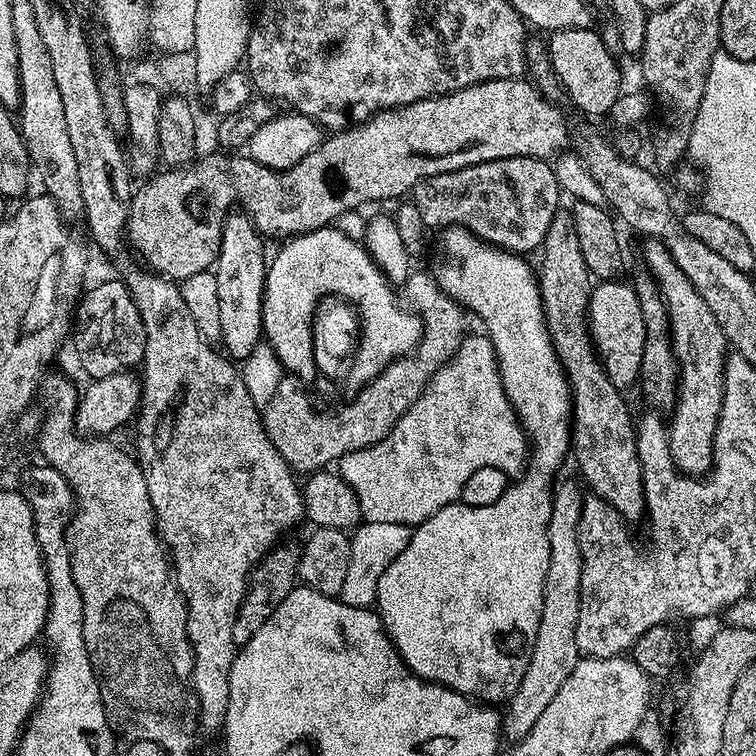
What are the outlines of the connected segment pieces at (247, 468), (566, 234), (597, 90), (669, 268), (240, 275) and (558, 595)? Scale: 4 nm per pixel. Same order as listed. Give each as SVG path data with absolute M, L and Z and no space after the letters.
M143 267L140 268L132 268L122 276L134 298L134 306L138 306L138 314L142 314L142 326L146 326L146 350L142 361L142 369L144 368L142 403L138 409L138 419L135 421L135 424L137 423L137 450L135 449L135 451L138 453L140 468L144 471L146 486L150 490L150 502L154 506L156 527L161 540L164 541L165 549L170 553L170 564L174 569L176 586L183 594L188 607L186 630L188 631L188 641L192 647L192 692L196 695L198 724L203 731L205 728L208 732L219 733L223 729L226 710L230 702L230 670L238 651L238 646L234 642L234 622L240 605L246 599L248 577L251 576L253 568L287 537L284 535L299 520L305 519L304 498L301 485L298 482L296 485L295 478L297 479L297 477L294 475L293 469L289 468L282 453L274 446L274 442L270 442L270 438L266 434L261 409L257 408L254 398L250 398L250 390L246 390L246 382L241 369L227 355L221 354L219 351L216 353L216 348L204 340L195 326L194 318L190 316L190 311L180 296L179 287L166 276L145 270Z
M557 211L550 222L550 230L546 230L539 256L538 283L544 303L544 317L556 356L568 380L568 393L572 396L571 451L574 456L576 452L576 464L588 483L587 491L591 495L605 500L624 521L643 521L646 516L642 478L644 466L636 449L637 425L620 397L623 396L621 389L606 378L604 367L596 355L596 347L592 345L592 334L588 330L588 303L594 280L586 262L582 262L578 234L567 211Z
M591 27L567 28L551 33L546 40L546 51L554 74L560 80L563 95L572 99L572 104L580 112L588 116L605 116L611 113L612 107L620 101L622 89L620 89L620 68L616 65L617 57L603 44L603 38L599 31L592 32Z
M645 239L644 243L644 264L647 275L655 280L662 298L666 302L666 310L672 327L672 349L676 351L676 362L680 369L680 386L678 399L674 411L671 413L671 422L667 425L668 445L672 451L672 461L676 463L676 469L686 476L703 477L712 469L712 443L716 433L716 420L720 416L720 407L724 397L724 361L730 352L728 340L722 334L722 326L718 326L718 318L710 314L710 306L702 302L702 294L690 286L690 278L678 270L678 262L666 250L661 240Z
M229 215L224 221L220 253L216 255L214 273L218 282L219 317L222 348L233 361L243 362L262 343L264 331L264 283L269 261L264 260L265 237L257 232L252 217Z
M572 484L555 485L552 493L552 509L550 510L550 522L548 523L548 537L550 538L550 567L546 570L544 579L544 605L542 606L542 622L538 622L538 638L534 638L534 646L530 654L530 662L526 666L526 674L522 674L522 682L518 690L507 701L506 709L502 716L502 732L509 741L515 742L526 738L538 722L538 718L550 706L554 694L570 678L570 670L574 670L577 660L581 659L580 651L576 645L576 627L578 626L578 610L580 609L580 587L582 586L582 550L578 542L578 522L582 518L582 506L585 493L579 492Z

